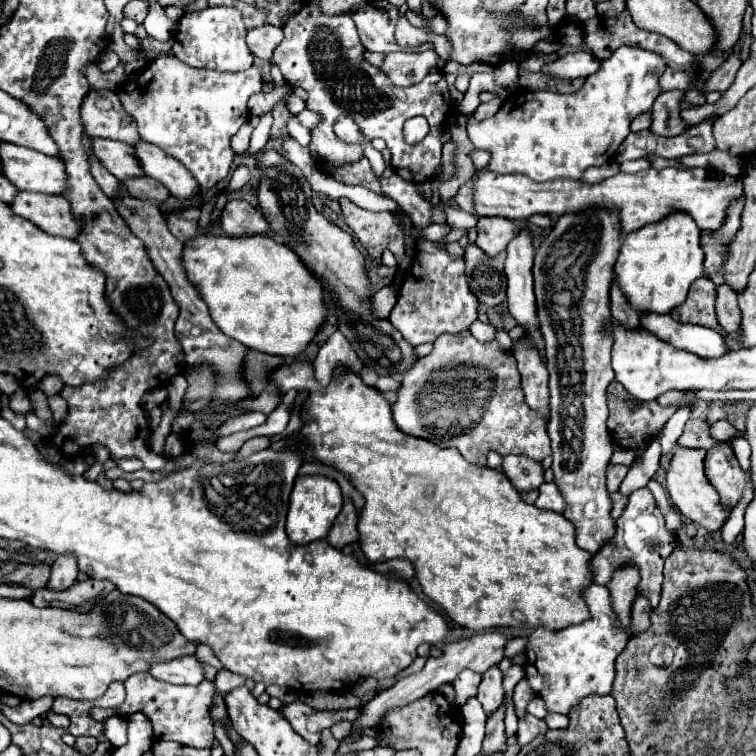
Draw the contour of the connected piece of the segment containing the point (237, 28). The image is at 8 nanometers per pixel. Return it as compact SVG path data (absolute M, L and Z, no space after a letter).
M228 6L204 8L200 12L186 14L178 24L172 54L192 68L206 68L216 72L242 72L254 62L252 52L246 46L246 26L238 10Z

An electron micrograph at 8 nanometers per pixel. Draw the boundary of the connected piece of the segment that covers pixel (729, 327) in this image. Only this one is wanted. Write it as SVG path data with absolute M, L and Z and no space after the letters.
M718 286L718 300L716 300L716 314L718 322L728 334L738 334L740 328L740 308L736 302L736 294L726 286Z

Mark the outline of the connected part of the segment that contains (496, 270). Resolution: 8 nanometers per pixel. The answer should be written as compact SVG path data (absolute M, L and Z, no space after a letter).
M474 244L464 248L470 290L478 296L478 304L484 308L494 308L506 300L506 274L502 272L504 258L506 252L498 256L486 256Z

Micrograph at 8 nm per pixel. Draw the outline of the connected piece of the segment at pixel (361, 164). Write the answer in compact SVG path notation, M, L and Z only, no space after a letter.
M366 158L354 162L354 164L346 164L342 168L328 168L328 164L322 164L322 160L314 160L316 168L324 174L330 174L334 180L344 182L344 184L362 184L364 188L382 194L378 178L374 174L374 170L370 168L370 162Z

